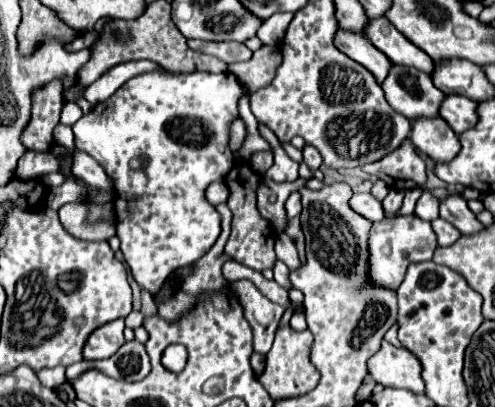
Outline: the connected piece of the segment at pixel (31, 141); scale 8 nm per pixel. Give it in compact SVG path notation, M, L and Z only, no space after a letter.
M40 89L32 93L32 117L22 131L22 145L28 151L46 153L54 147L54 127L60 121L60 109L64 103L40 103Z

